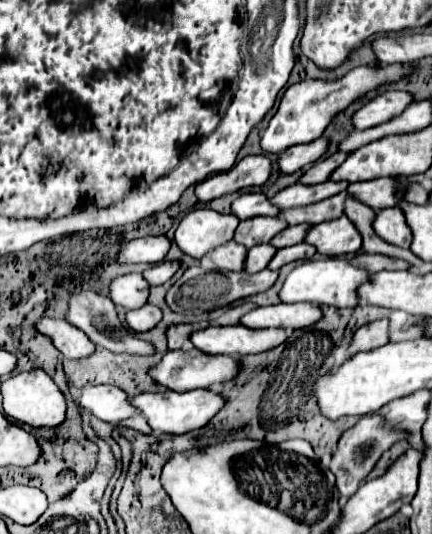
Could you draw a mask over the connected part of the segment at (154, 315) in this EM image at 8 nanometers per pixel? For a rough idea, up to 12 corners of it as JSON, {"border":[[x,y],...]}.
{"border":[[145,304],[125,312],[133,332],[147,332],[161,320],[161,310]]}

